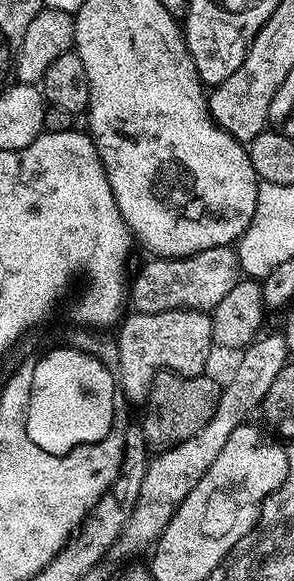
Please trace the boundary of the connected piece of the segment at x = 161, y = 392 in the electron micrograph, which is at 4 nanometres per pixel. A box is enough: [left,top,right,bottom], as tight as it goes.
[141,372,222,452]

